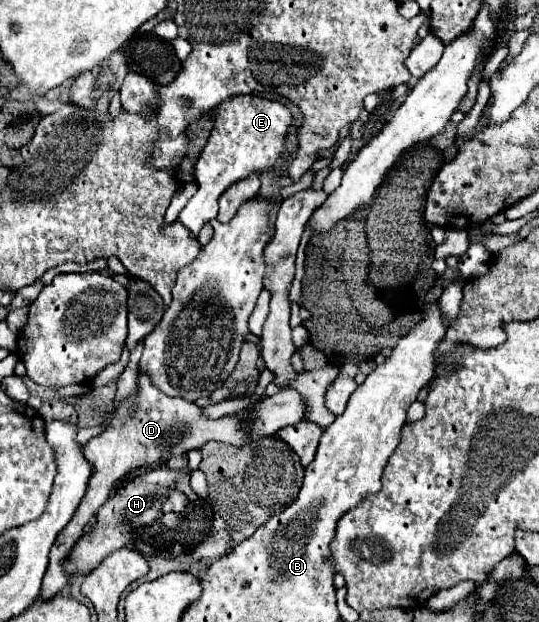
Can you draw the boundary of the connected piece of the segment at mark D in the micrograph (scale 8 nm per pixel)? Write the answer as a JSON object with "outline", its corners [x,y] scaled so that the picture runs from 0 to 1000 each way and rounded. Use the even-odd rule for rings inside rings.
{"outline":[[[260,603],[256,606],[256,635],[249,638],[249,645],[234,641],[223,658],[204,654],[193,670],[204,674],[208,683],[182,706],[171,706],[167,712],[156,715],[156,732],[174,748],[174,764],[163,777],[163,789],[152,802],[148,815],[141,818],[130,841],[111,854],[104,873],[93,883],[93,905],[89,905],[89,918],[78,931],[78,950],[74,950],[78,963],[96,963],[126,941],[126,931],[119,924],[111,902],[119,899],[119,892],[126,892],[126,886],[152,863],[156,847],[163,844],[167,831],[174,831],[182,815],[200,805],[204,786],[212,783],[212,777],[223,767],[230,767],[234,760],[241,760],[256,751],[282,748],[297,738],[308,741],[315,732],[334,732],[341,725],[367,722],[382,709],[412,709],[412,712],[449,719],[456,709],[471,709],[490,699],[508,699],[512,693],[519,693],[542,680],[564,677],[564,641],[557,641],[553,629],[527,625],[527,629],[490,641],[482,648],[482,654],[475,651],[471,661],[460,667],[419,667],[408,674],[382,674],[375,667],[371,654],[364,654],[360,648],[353,648],[338,638],[312,638],[308,632],[297,632],[278,616],[278,609],[271,603]],[[241,648],[252,651],[249,667],[241,667]]]}

